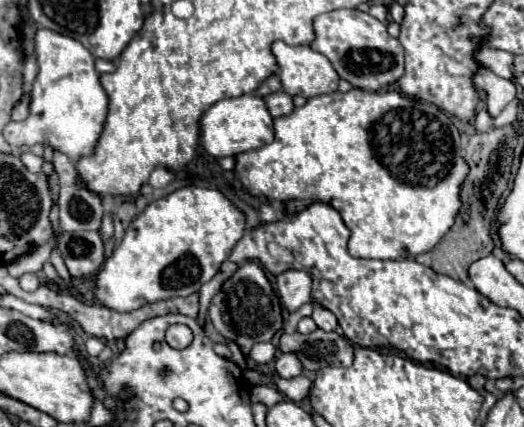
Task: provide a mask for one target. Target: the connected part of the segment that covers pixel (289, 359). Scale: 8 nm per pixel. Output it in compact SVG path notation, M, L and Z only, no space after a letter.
M279 354L277 362L275 362L275 370L281 378L289 380L289 378L295 378L301 374L301 362L297 360L295 354Z

